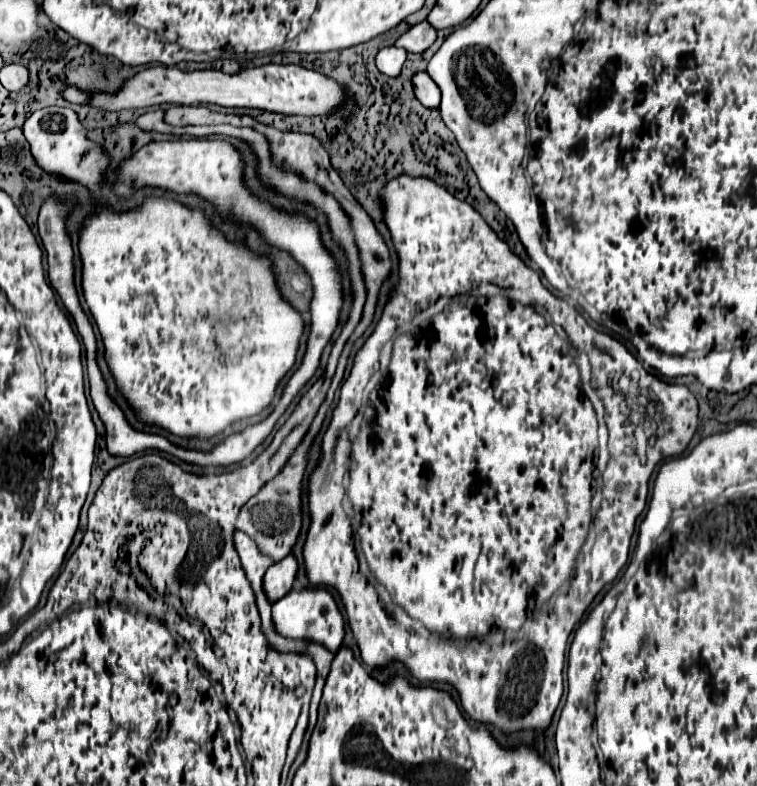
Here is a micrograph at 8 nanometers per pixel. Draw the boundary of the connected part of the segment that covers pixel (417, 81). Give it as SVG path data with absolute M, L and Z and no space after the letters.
M420 71L412 77L412 85L414 85L414 93L418 97L418 101L424 107L438 107L440 105L440 89L438 85L430 79L430 75L426 71Z

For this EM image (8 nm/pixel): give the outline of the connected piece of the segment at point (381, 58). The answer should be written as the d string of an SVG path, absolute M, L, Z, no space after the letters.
M394 45L380 49L376 55L376 67L388 77L396 77L400 73L404 61L406 61L406 51L402 51Z

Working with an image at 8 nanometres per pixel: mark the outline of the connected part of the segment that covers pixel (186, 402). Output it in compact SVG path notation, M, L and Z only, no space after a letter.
M148 199L140 207L140 211L132 211L132 213L120 215L120 213L100 211L92 215L84 223L78 247L82 257L82 289L84 289L86 303L102 333L104 347L106 347L106 361L110 365L110 371L116 377L116 383L122 395L136 409L138 419L142 419L144 423L160 425L168 429L170 433L176 433L182 437L214 437L216 433L224 431L232 421L258 415L270 405L278 381L294 365L298 337L302 335L304 325L298 313L286 301L282 301L274 285L270 263L266 259L254 257L242 245L228 243L218 231L210 227L210 221L206 219L204 211L190 211L184 205L176 201L166 201L166 199Z

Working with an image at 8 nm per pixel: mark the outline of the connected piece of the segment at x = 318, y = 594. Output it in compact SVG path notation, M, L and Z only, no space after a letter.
M302 589L290 591L276 603L272 603L272 621L276 633L288 639L304 639L324 645L328 651L336 653L344 637L344 619L334 597L326 589Z

